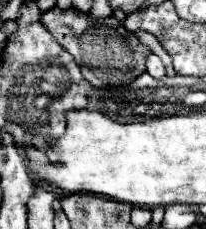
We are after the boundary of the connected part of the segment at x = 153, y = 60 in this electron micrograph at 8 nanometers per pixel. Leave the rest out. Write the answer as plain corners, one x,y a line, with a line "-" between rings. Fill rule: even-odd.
149,55
147,57
147,73
155,79
161,79
165,75
165,67
161,63
161,59
157,55

